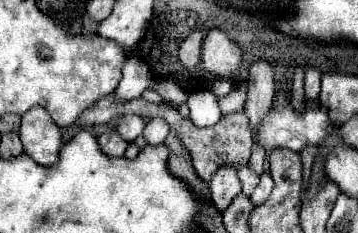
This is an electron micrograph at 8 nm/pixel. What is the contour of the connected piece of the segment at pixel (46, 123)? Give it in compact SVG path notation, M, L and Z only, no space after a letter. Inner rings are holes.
M32 107L32 111L22 115L20 139L24 145L24 153L38 165L50 167L58 161L58 153L62 149L60 127L52 123L44 107Z

